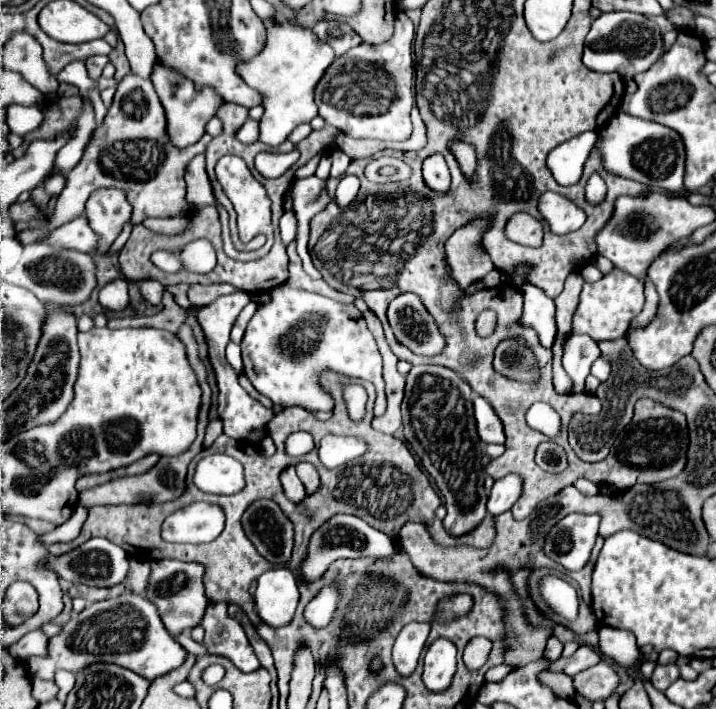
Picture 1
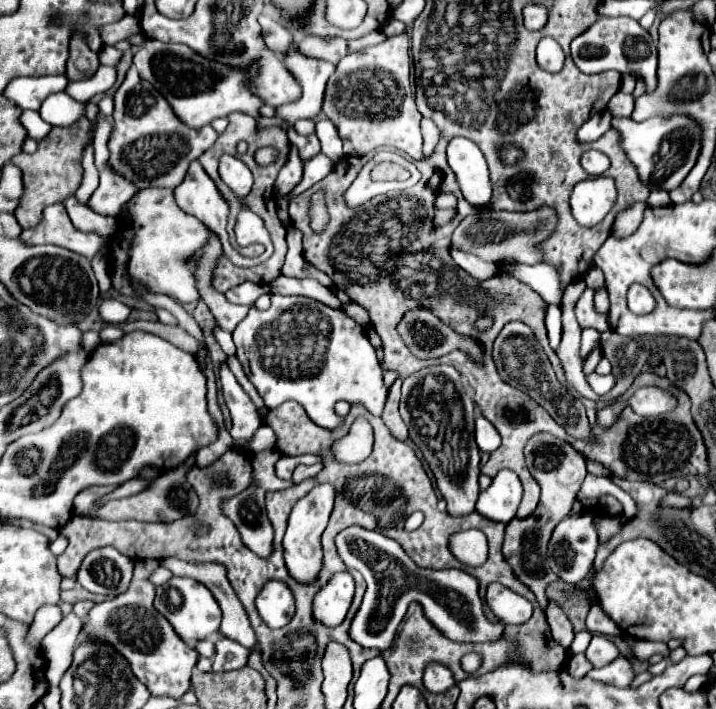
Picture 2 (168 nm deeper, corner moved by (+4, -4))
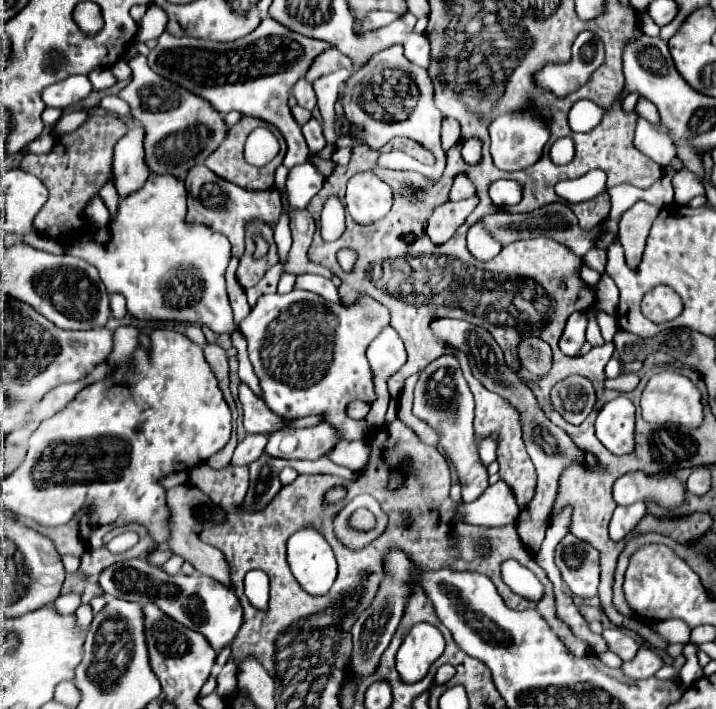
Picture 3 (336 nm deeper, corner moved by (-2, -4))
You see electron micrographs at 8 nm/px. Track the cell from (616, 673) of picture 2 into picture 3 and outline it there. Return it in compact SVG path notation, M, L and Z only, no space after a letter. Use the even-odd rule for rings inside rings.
M641 647L631 661L621 665L621 671L629 679L647 679L647 677L653 677L655 671L661 669L661 667L663 667L661 657L655 655L651 649Z

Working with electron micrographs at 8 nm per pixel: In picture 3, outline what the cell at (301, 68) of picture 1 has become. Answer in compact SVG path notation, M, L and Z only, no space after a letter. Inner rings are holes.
M347 69L333 71L329 75L323 75L313 83L315 95L317 95L317 107L321 111L323 118L323 134L327 143L335 142L335 133L333 133L333 115L335 115L335 103L339 99L339 83L343 83L349 77Z

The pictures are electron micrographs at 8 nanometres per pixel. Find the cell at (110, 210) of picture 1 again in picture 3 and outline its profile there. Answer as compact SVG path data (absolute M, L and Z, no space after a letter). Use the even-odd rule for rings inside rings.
M131 127L123 139L115 145L113 155L113 185L119 199L141 189L149 177L149 169L143 161L143 129Z

